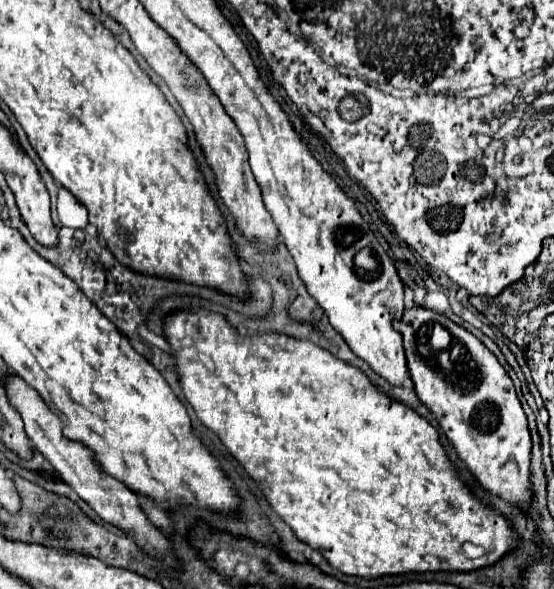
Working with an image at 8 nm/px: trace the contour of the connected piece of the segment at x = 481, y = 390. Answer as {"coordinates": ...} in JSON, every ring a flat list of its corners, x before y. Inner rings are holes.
{"coordinates":[[404,308,402,318,394,320,394,328,404,338,408,370,420,402,436,416,472,478,488,494,498,496,528,516,534,496,530,472,532,436,514,384,498,358,472,332,432,310],[434,324,442,324,454,338,444,350,430,348]]}

